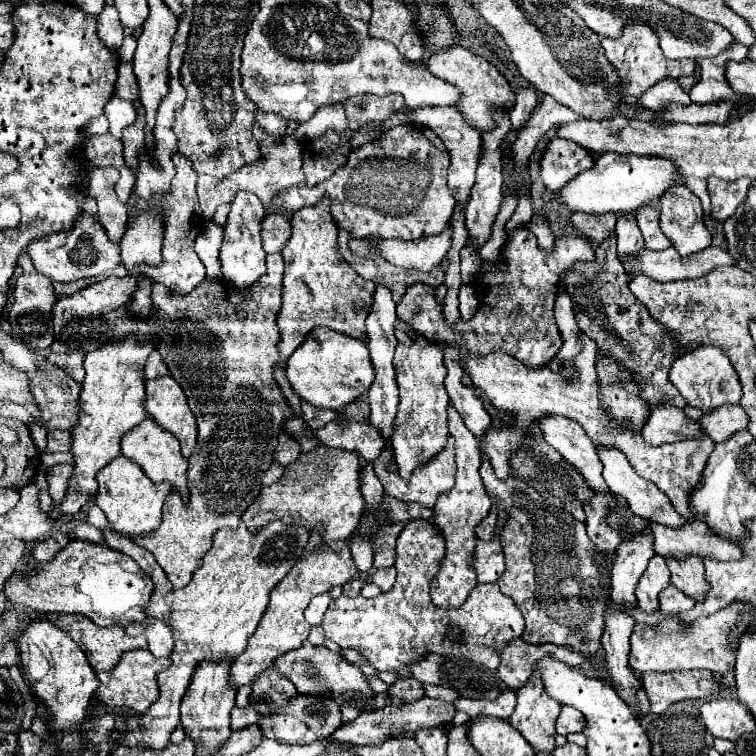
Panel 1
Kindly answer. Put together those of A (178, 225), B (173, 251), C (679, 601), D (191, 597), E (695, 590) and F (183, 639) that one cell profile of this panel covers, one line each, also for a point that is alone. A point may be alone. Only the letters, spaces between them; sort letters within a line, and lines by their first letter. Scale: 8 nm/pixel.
A B
C
D F
E

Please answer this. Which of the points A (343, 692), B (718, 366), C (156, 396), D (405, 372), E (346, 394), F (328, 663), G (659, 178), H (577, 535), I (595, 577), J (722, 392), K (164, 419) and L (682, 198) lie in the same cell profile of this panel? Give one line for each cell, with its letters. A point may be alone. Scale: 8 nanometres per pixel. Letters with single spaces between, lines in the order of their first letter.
A F
B J
C K
D
E
G
H I
L

